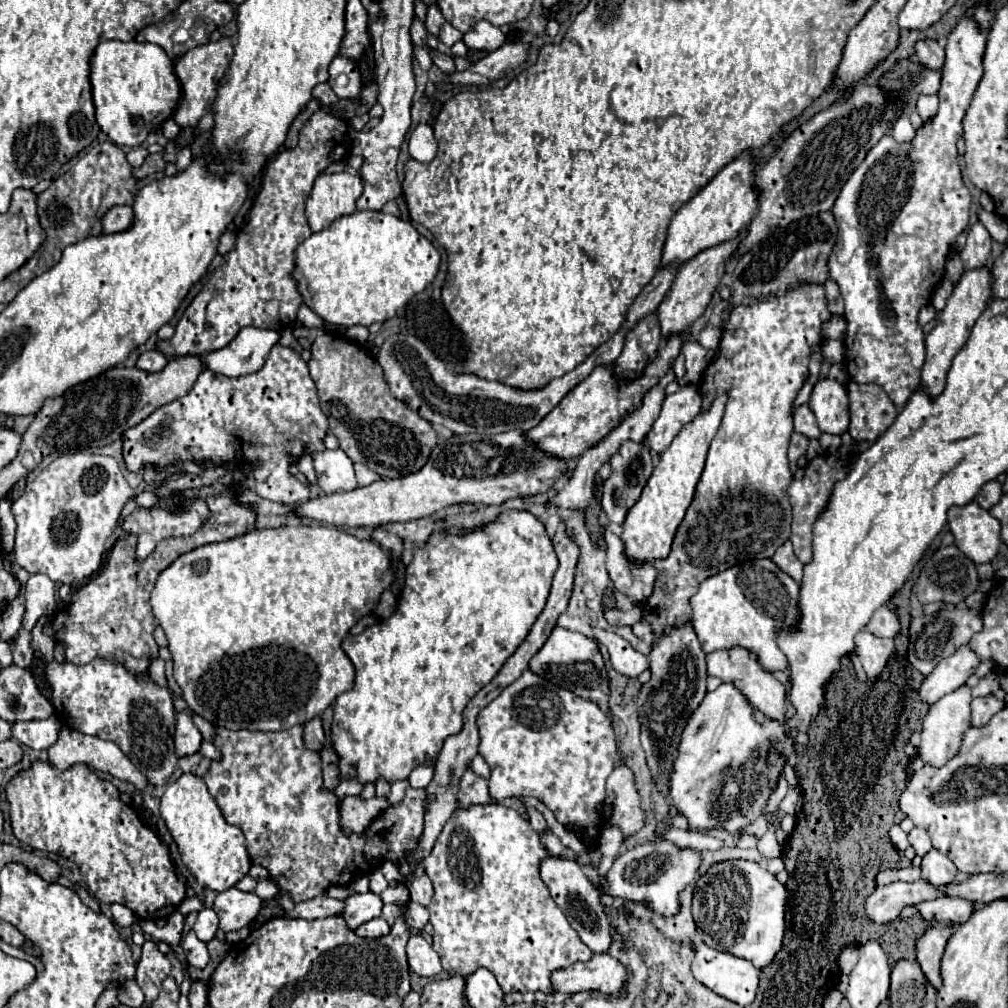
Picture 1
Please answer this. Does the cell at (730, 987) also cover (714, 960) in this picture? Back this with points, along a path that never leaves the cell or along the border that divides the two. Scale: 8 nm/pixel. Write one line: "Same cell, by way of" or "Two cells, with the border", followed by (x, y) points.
Same cell, by way of (718, 974)

